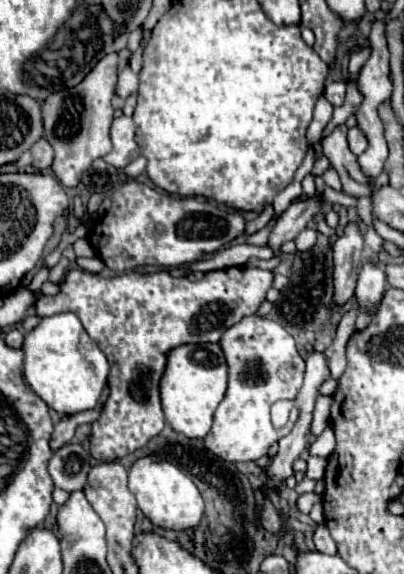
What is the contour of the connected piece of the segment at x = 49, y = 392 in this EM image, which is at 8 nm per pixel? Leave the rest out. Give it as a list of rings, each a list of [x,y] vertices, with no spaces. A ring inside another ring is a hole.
[[[72,312],[42,318],[40,324],[24,336],[24,378],[58,414],[74,414],[96,408],[108,378],[108,360],[98,344],[86,334],[80,318]]]

